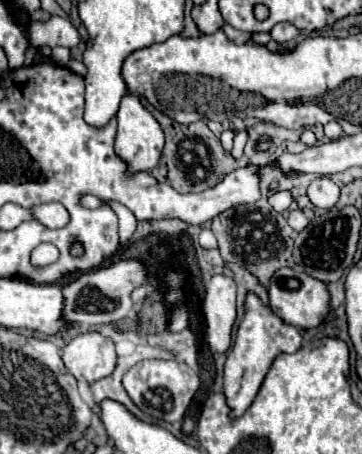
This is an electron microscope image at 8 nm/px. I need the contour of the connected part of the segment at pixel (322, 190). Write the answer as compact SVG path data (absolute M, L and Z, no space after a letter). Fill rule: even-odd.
M326 176L312 180L308 186L308 198L316 208L332 208L338 202L340 188Z

